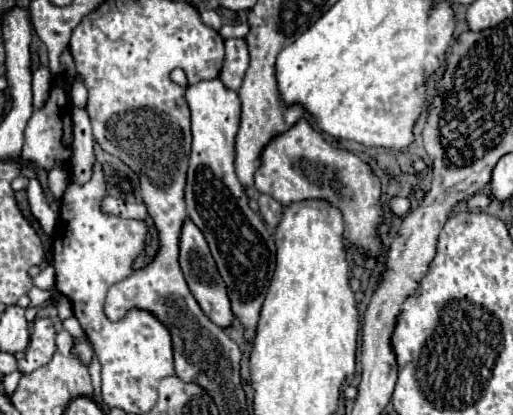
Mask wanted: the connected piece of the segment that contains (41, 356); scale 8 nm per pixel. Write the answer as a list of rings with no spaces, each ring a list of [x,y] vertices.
[[[36,318],[30,334],[30,344],[22,360],[18,360],[18,372],[30,374],[32,370],[48,364],[56,352],[56,330],[50,318]]]

